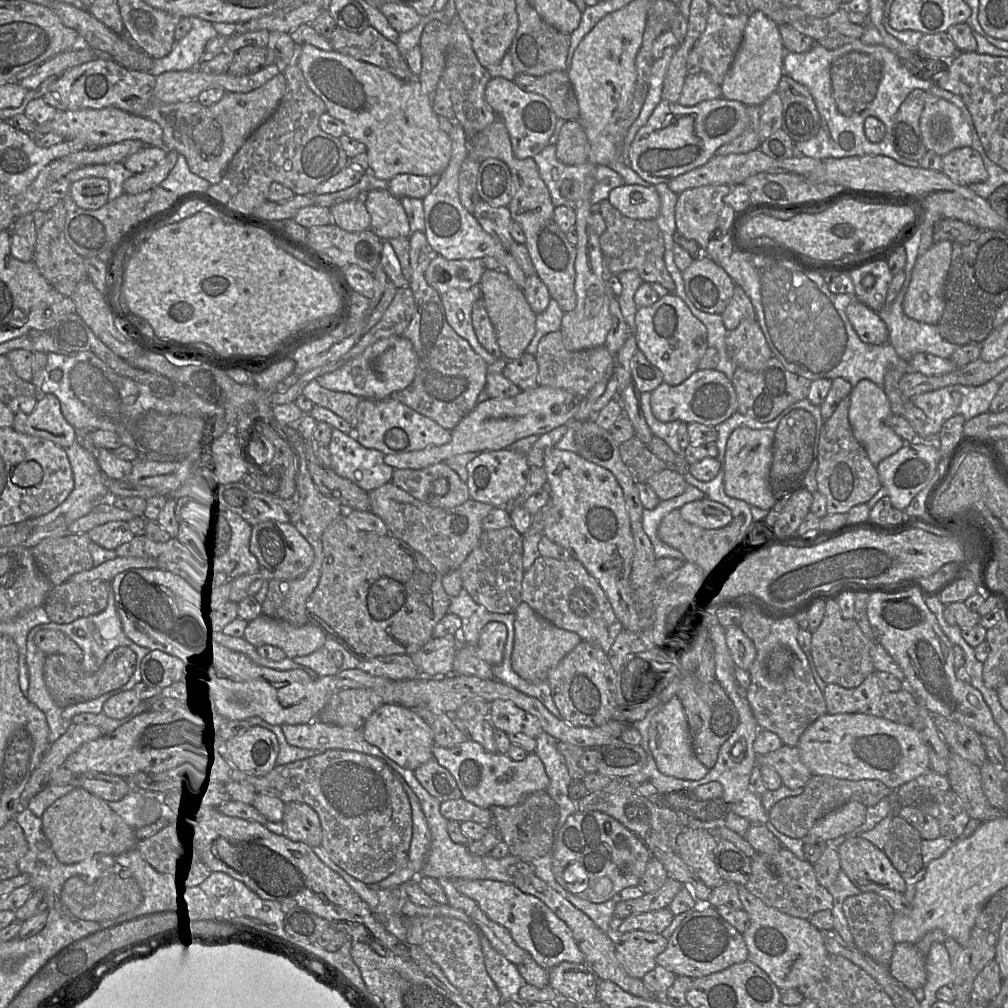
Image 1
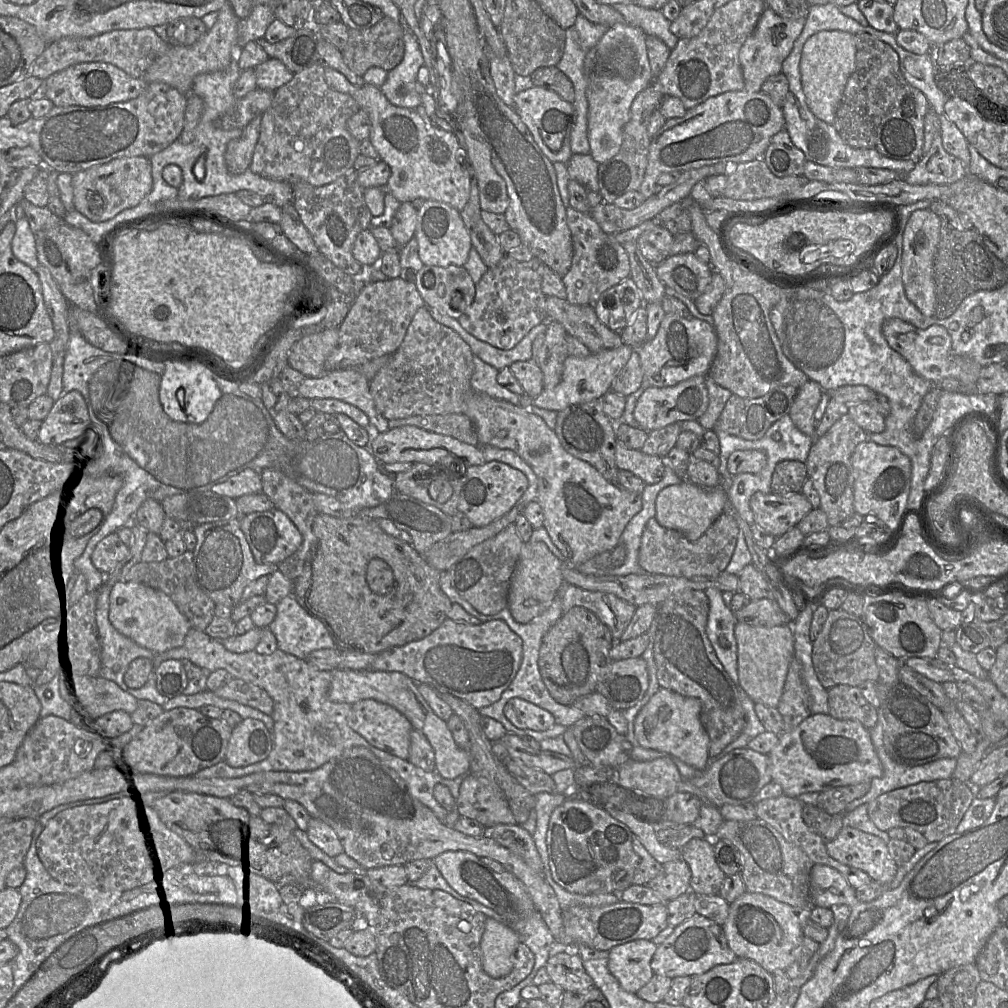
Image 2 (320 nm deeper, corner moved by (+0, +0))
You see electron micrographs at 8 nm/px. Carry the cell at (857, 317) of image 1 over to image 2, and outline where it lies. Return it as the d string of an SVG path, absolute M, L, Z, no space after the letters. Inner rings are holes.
M890 318L884 321L882 333L888 345L902 355L921 377L932 383L954 378L966 387L963 394L976 394L976 382L983 366L971 357L955 354L951 336L944 327L934 324L927 329L919 329L899 318Z

